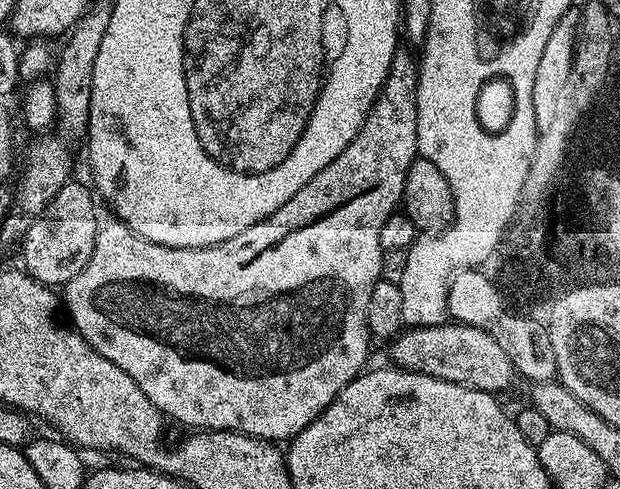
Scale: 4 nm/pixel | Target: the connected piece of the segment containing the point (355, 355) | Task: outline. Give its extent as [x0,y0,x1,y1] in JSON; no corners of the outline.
[62,49,418,443]

